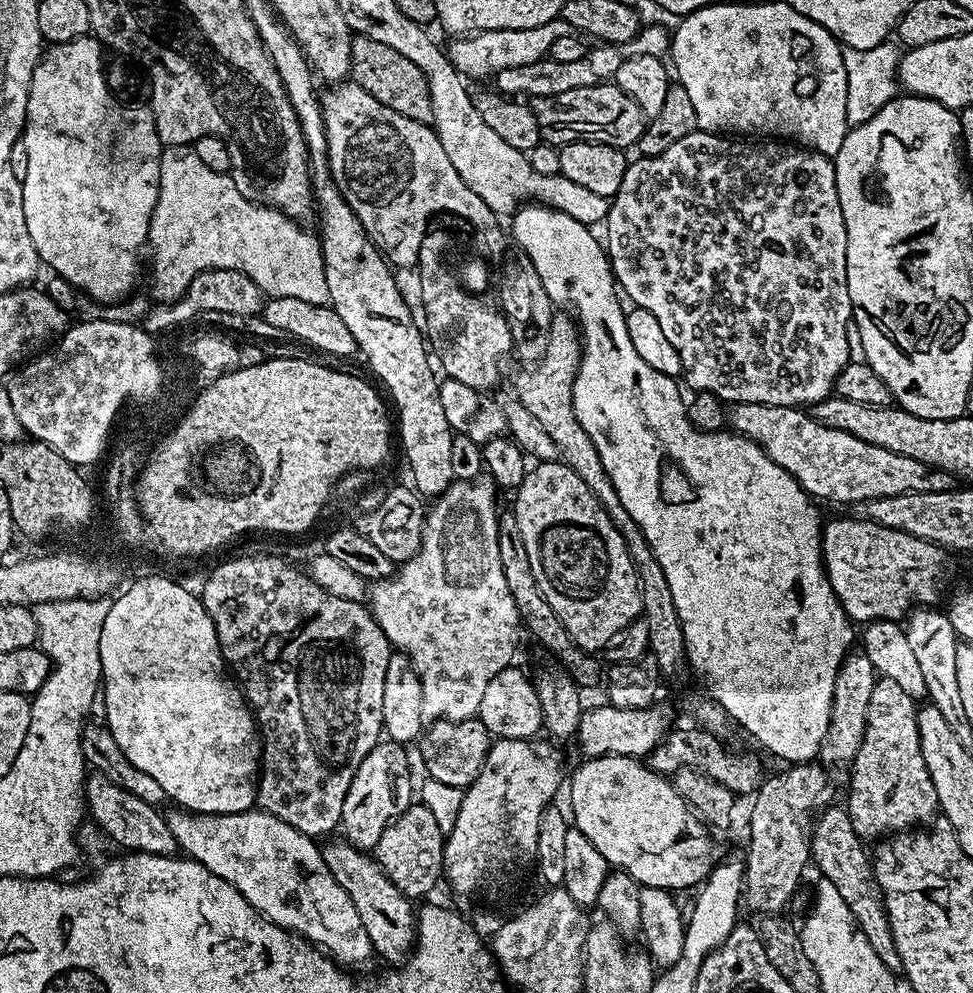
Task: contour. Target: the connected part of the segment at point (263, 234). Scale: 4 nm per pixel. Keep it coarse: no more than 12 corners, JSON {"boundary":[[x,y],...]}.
{"boundary":[[161,151],[148,227],[159,299],[198,273],[329,303],[319,239]]}

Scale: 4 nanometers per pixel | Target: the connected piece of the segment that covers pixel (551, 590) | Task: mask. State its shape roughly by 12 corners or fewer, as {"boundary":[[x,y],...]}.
{"boundary":[[541,461],[514,513],[542,597],[584,652],[641,619],[612,517]]}

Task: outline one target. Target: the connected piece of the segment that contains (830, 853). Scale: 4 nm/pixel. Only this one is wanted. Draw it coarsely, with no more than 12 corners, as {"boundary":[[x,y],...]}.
{"boundary":[[845,807],[819,813],[809,855],[884,965],[902,970],[884,896]]}

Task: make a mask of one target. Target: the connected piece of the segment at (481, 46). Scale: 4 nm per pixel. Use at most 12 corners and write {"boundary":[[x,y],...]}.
{"boundary":[[559,18],[530,30],[453,39],[446,55],[464,78],[545,59],[573,28]]}

